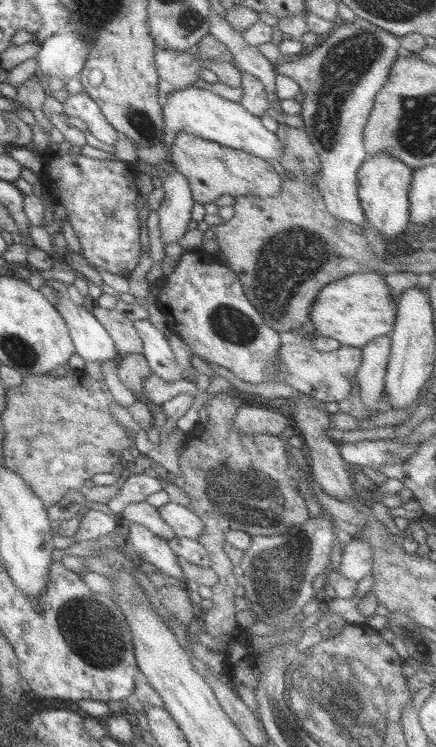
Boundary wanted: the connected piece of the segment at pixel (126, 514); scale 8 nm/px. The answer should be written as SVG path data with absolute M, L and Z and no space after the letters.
M145 501L126 504L118 516L125 518L127 522L132 522L150 530L166 541L174 537L173 531L163 522L158 510L153 506L149 506Z

